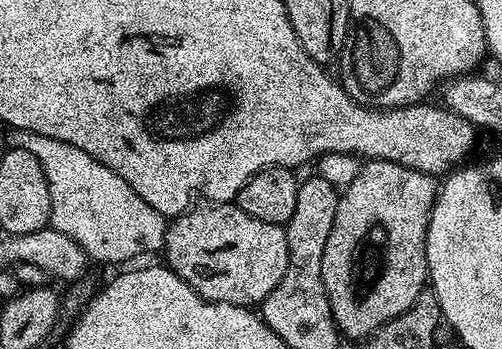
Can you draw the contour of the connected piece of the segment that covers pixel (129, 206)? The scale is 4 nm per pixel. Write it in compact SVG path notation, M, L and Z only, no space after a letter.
M20 133L18 139L19 148L30 151L30 155L42 163L50 187L51 228L74 239L93 262L109 261L116 265L143 253L159 254L163 250L166 218L154 211L154 207L150 207L126 179L98 163L98 159L86 155L86 151L70 147L70 143L37 133Z

